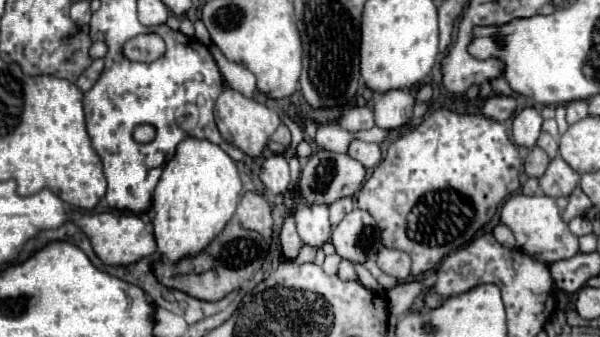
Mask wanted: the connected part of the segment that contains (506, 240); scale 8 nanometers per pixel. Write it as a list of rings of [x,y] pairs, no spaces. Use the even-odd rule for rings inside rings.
[[[498,224],[496,228],[494,228],[494,238],[502,244],[502,246],[506,246],[506,248],[514,248],[514,234],[510,232],[510,228],[506,228],[504,224]]]

